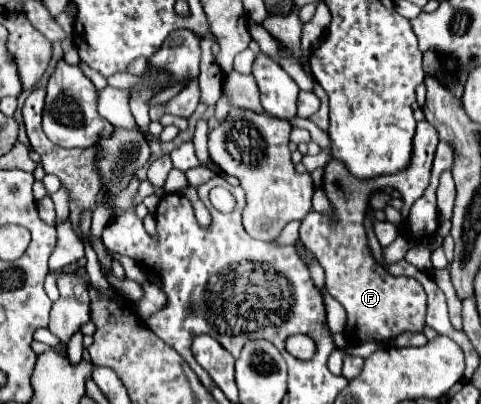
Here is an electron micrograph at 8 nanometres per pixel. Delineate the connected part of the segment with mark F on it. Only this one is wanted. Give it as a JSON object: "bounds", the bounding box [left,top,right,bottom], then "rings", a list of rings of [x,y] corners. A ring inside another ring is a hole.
{"bounds":[300,120,438,344],"rings":[[[426,120],[418,122],[416,136],[414,136],[414,152],[412,164],[406,172],[396,176],[380,176],[376,180],[356,180],[350,176],[346,166],[338,160],[332,160],[324,168],[324,192],[334,208],[334,216],[326,216],[322,212],[310,212],[300,226],[300,240],[314,252],[316,260],[322,264],[326,272],[326,288],[334,300],[338,300],[348,314],[346,324],[346,338],[350,344],[360,344],[356,336],[356,328],[366,328],[370,338],[376,342],[392,340],[402,332],[422,332],[424,316],[426,316],[426,292],[422,284],[414,278],[394,278],[386,268],[376,268],[376,260],[372,258],[370,244],[364,227],[364,217],[370,196],[386,186],[394,186],[400,194],[404,206],[401,214],[407,218],[410,206],[424,194],[430,180],[432,160],[438,146],[438,132],[434,126],[426,124]],[[418,138],[418,142],[416,142]],[[406,180],[406,186],[402,186]]]}

